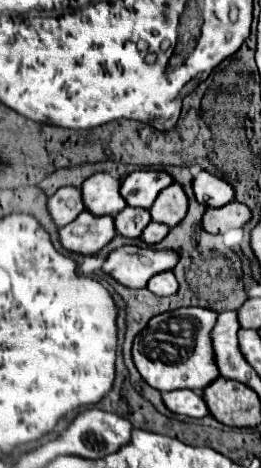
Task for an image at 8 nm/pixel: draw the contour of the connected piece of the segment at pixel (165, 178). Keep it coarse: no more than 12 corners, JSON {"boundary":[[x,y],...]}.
{"boundary":[[134,171],[120,183],[128,207],[150,209],[172,185],[164,171]]}

